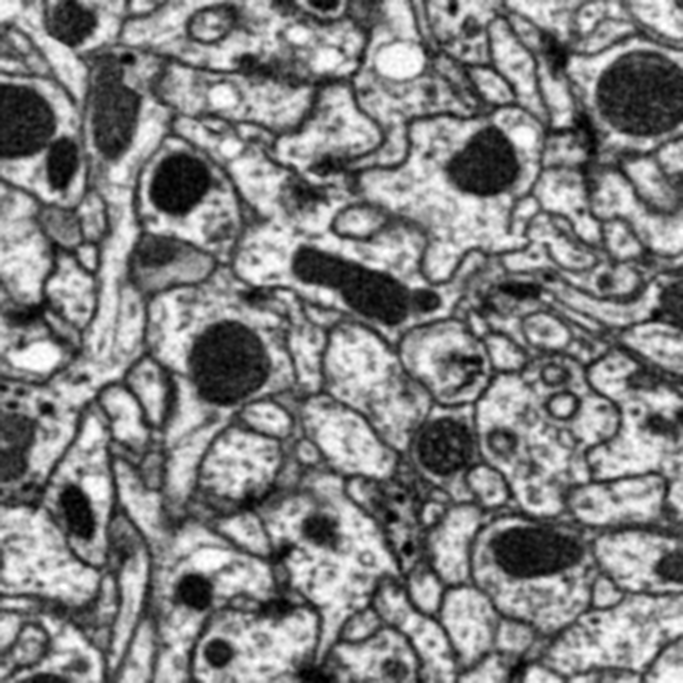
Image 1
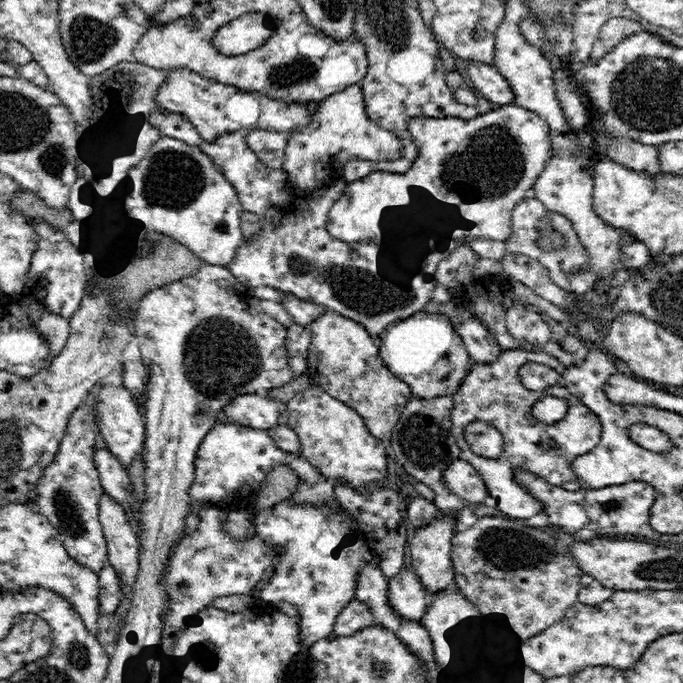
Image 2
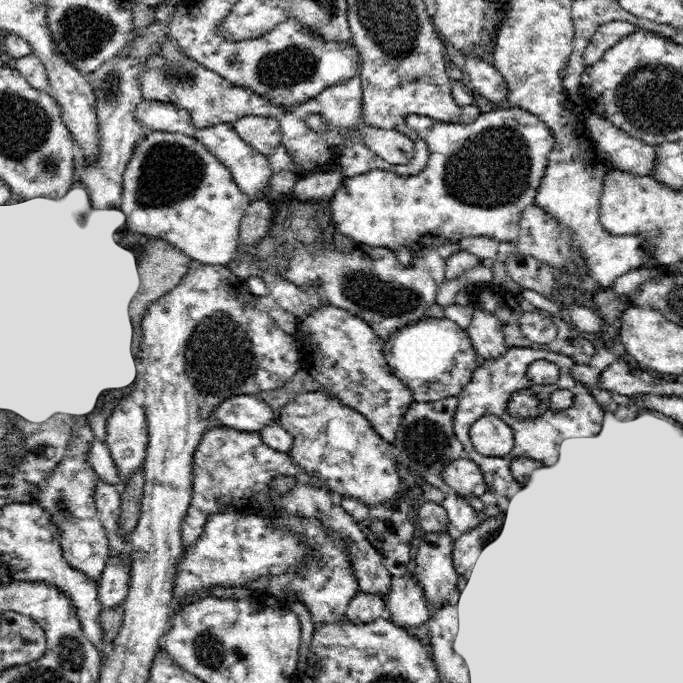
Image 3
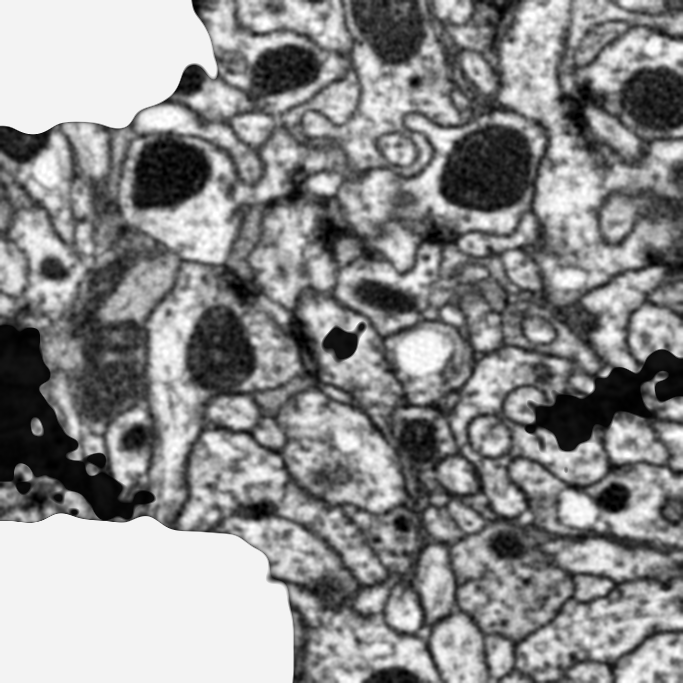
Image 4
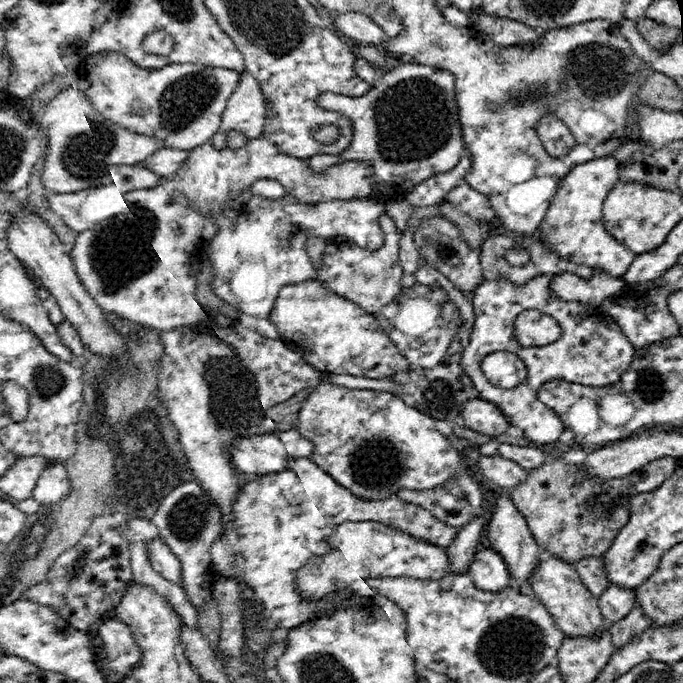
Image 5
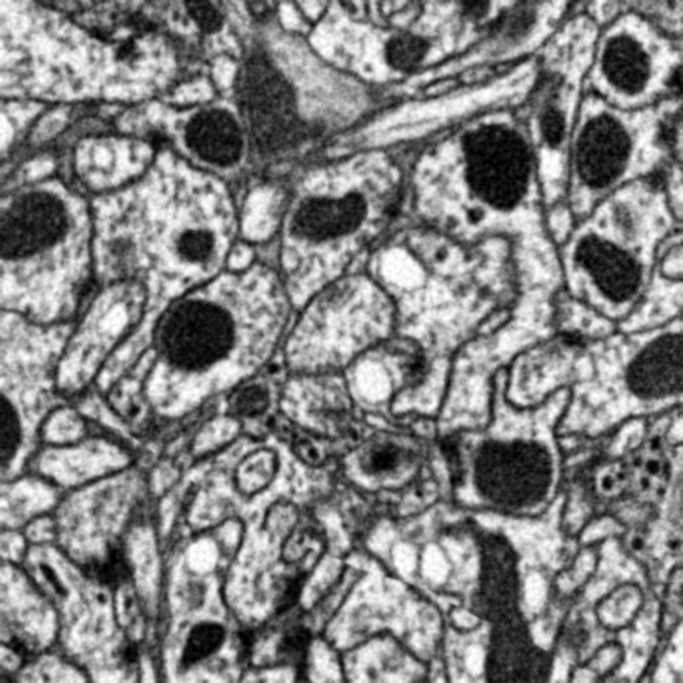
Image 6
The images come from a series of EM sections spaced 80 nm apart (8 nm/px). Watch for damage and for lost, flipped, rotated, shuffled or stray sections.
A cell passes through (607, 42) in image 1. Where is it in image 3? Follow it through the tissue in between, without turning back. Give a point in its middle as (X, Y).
(609, 34)

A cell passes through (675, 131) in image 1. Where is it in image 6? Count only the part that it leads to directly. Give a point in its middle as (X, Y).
(580, 636)

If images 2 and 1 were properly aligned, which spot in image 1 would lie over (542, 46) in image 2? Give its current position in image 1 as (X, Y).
(533, 44)

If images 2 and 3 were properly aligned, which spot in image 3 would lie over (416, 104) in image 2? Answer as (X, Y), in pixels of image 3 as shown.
(420, 104)

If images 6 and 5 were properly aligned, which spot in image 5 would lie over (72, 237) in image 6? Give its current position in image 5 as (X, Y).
(326, 634)

